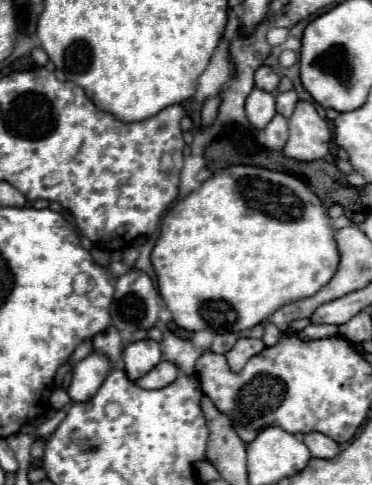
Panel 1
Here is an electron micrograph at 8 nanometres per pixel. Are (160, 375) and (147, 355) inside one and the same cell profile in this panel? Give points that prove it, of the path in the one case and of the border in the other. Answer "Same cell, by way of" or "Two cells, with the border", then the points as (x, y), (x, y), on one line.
Two cells, with the border (136, 382), (142, 375), (146, 375), (150, 369), (156, 367), (163, 359)

